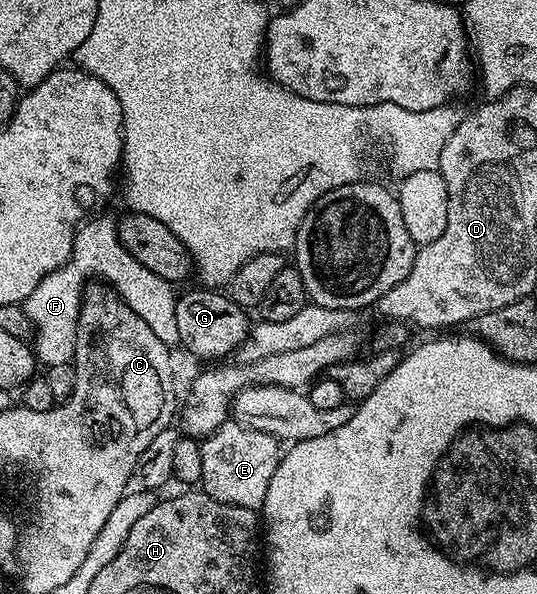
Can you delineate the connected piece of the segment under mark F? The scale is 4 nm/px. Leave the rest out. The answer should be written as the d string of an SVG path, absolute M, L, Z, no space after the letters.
M97 214L97 219L89 218L76 232L76 239L72 242L72 257L66 260L58 269L54 269L34 288L34 293L26 297L22 304L28 322L34 328L34 350L36 358L45 368L63 363L71 364L76 354L76 330L78 329L78 313L80 312L80 296L84 294L86 284L90 277L108 277L104 275L124 275L124 291L122 298L126 306L134 309L150 329L154 329L155 335L165 343L169 349L175 348L180 342L178 337L178 317L176 316L176 301L178 298L173 284L167 283L158 273L150 273L142 261L134 261L130 253L122 245L122 241L116 232L117 220L108 215Z

